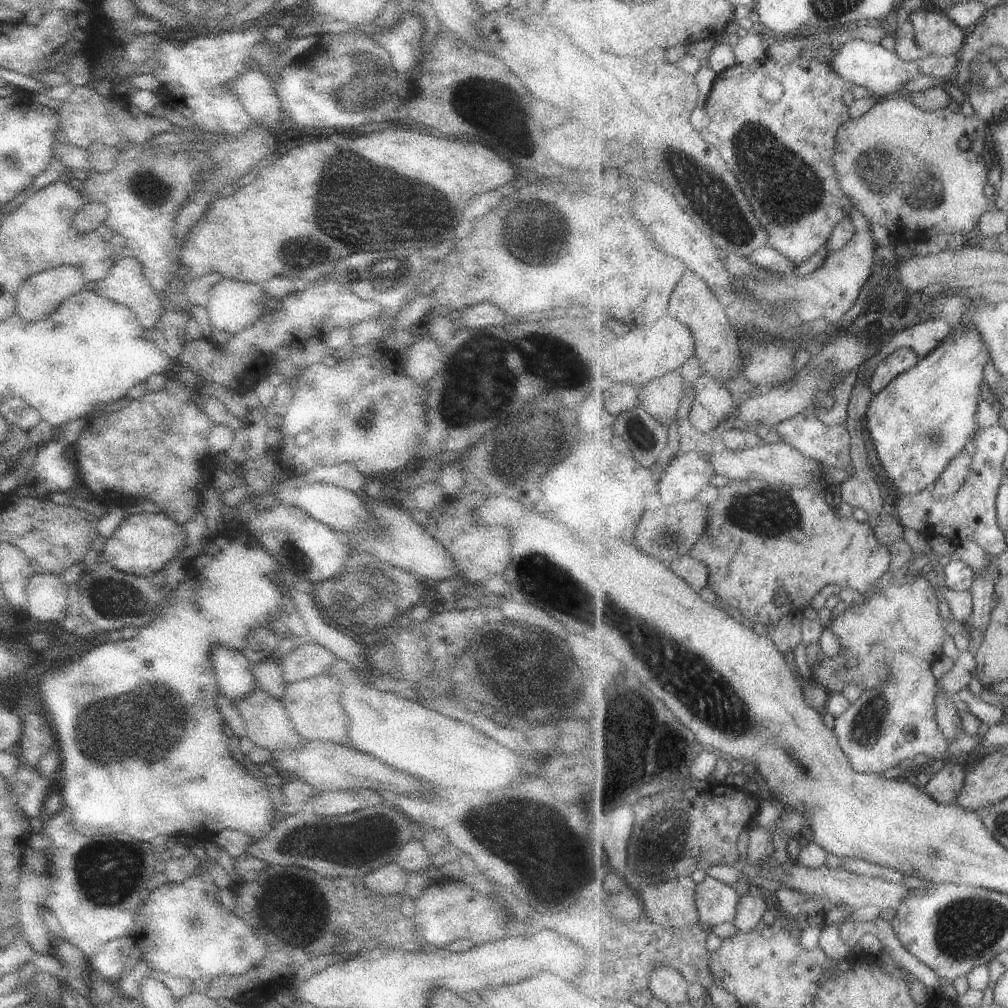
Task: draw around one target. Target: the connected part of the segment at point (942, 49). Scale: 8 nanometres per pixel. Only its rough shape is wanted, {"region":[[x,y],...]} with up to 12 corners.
{"region":[[948,12],[910,16],[917,43],[960,53],[970,35]]}

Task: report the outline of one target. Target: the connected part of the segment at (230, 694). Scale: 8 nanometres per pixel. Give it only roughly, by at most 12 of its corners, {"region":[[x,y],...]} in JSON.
{"region":[[218,646],[211,657],[220,690],[232,702],[260,688],[241,652]]}

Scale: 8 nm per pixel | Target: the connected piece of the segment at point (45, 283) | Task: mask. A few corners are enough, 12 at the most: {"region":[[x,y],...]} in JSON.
{"region":[[72,265],[33,274],[16,294],[26,322],[47,319],[88,283]]}

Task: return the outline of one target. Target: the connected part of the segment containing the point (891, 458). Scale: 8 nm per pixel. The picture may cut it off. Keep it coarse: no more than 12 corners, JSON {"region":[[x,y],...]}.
{"region":[[958,325],[872,400],[897,496],[933,488],[979,430],[994,356]]}

